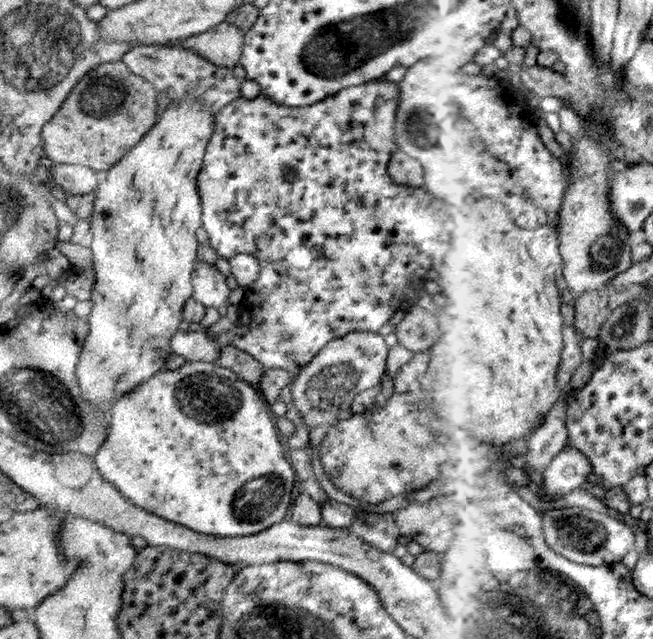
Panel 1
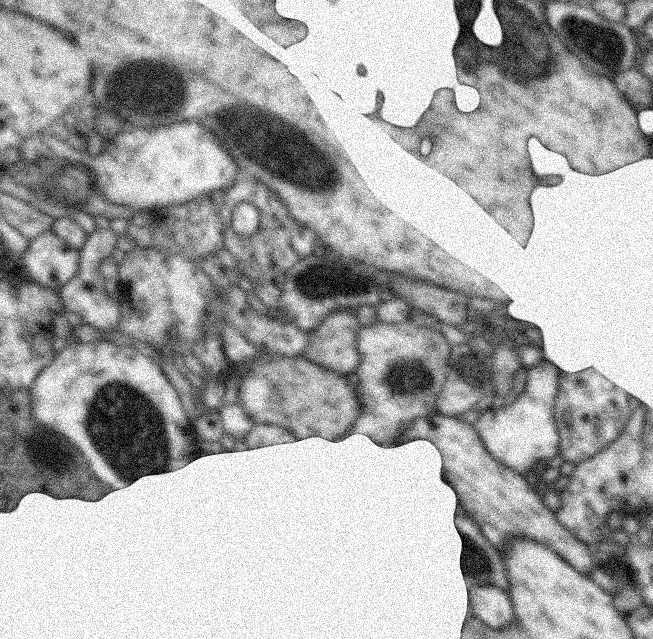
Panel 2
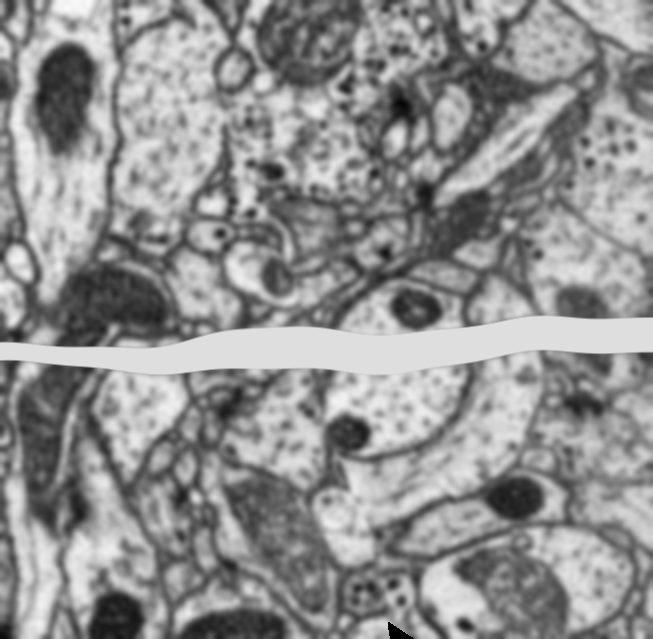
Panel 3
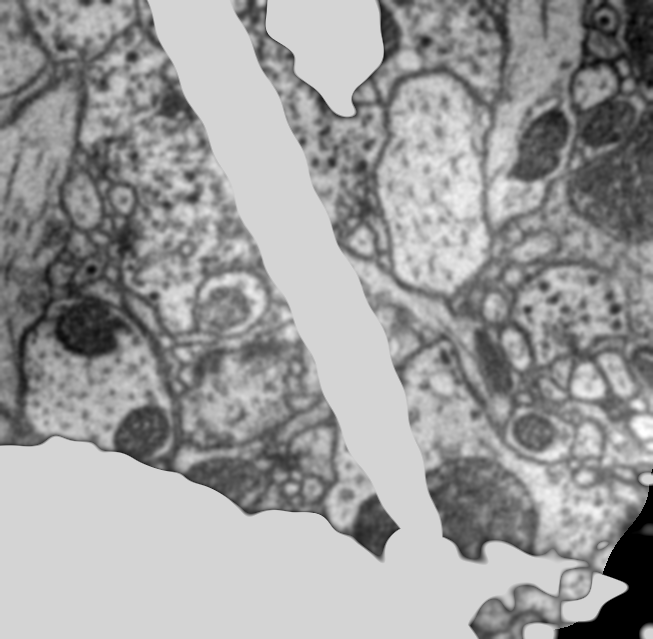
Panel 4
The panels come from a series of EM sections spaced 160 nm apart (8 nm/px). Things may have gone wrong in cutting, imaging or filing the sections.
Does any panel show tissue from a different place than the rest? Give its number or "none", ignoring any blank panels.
2

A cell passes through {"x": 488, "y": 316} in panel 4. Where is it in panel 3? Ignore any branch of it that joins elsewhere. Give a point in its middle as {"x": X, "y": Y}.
{"x": 17, "y": 259}

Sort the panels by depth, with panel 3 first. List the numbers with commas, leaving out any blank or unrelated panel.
3, 4, 1

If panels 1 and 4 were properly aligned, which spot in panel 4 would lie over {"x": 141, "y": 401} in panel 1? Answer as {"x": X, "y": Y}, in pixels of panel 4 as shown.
{"x": 27, "y": 329}

